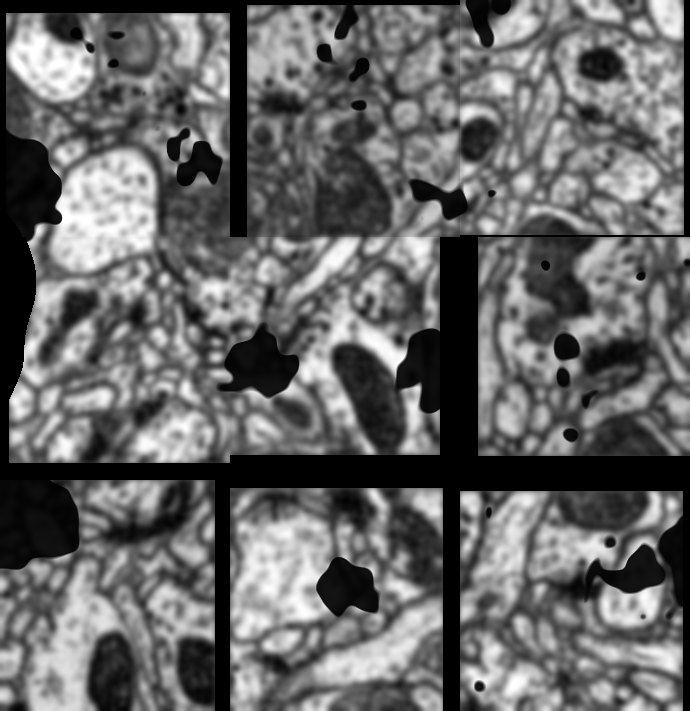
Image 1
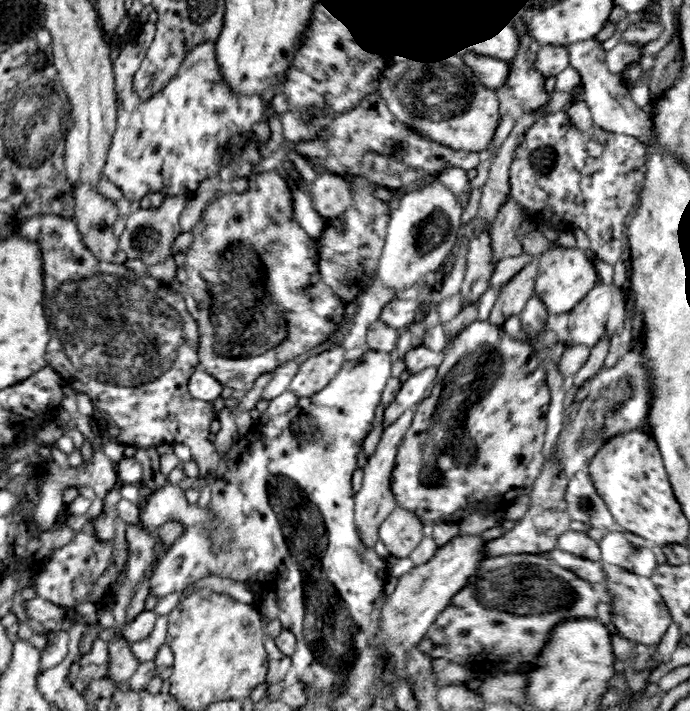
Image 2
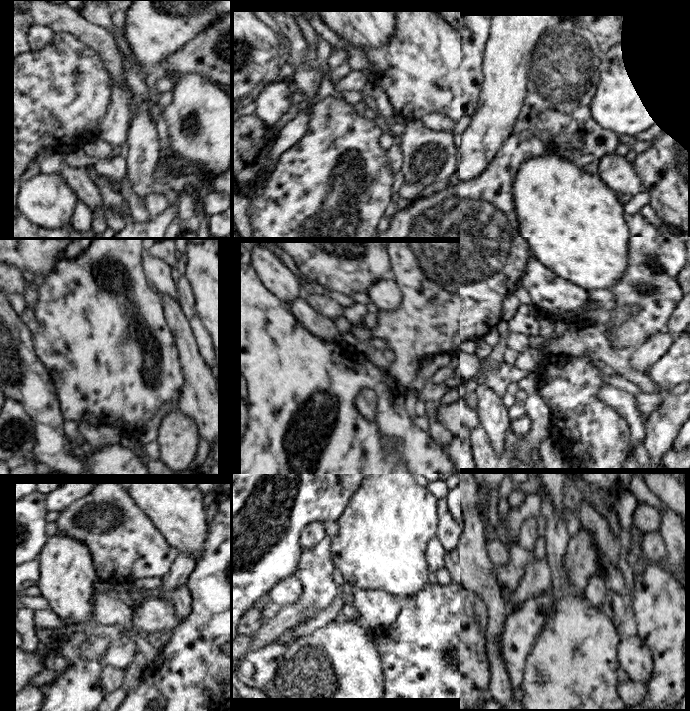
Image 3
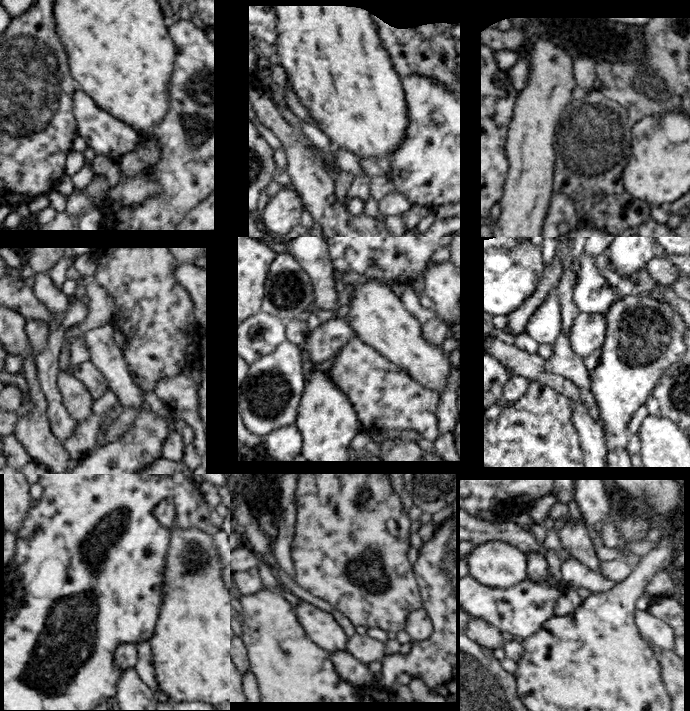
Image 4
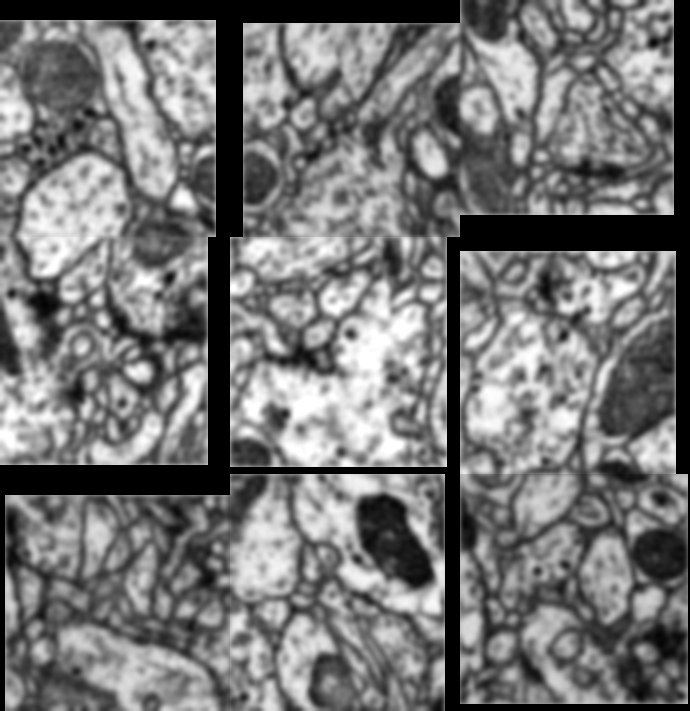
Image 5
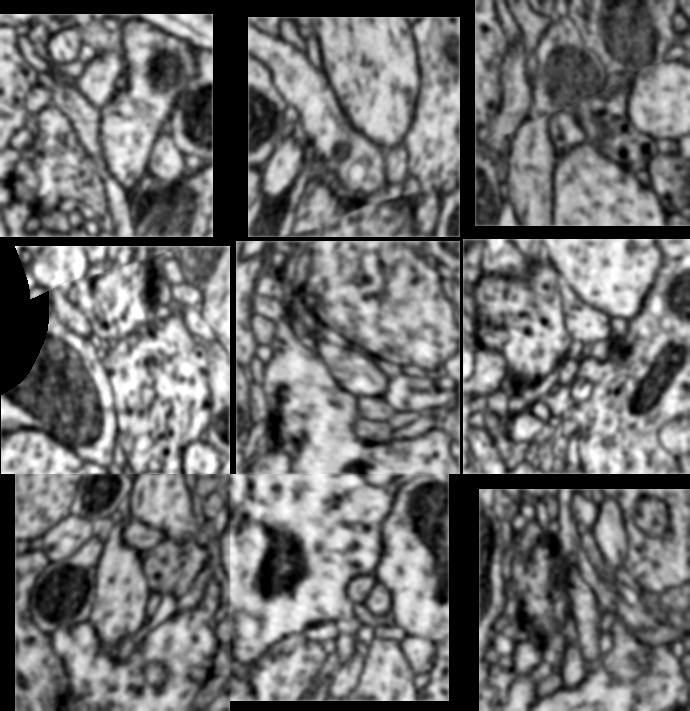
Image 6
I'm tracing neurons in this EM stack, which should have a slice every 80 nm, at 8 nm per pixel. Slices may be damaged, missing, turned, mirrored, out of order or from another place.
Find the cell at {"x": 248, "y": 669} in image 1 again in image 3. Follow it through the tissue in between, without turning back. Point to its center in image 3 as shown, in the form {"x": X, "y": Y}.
{"x": 443, "y": 652}

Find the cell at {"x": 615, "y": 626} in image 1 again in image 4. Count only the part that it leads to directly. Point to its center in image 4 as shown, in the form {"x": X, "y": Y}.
{"x": 326, "y": 420}

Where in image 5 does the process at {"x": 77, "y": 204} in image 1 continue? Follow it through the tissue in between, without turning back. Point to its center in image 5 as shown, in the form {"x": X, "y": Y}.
{"x": 71, "y": 233}

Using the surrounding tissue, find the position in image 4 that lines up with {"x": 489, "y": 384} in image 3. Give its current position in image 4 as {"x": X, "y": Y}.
{"x": 48, "y": 267}

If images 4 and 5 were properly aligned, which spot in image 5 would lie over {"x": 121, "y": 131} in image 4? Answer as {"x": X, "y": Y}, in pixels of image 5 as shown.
{"x": 59, "y": 288}

